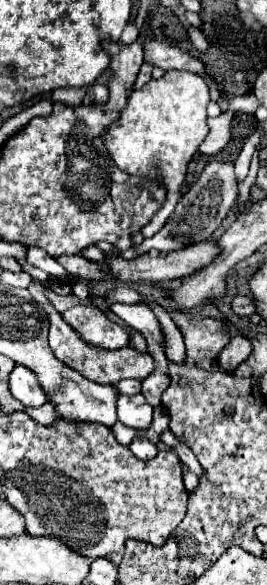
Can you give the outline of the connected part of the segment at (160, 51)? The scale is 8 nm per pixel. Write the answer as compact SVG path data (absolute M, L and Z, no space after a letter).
M151 41L147 45L147 55L145 55L155 67L161 67L165 71L169 69L185 69L191 73L203 73L203 65L199 63L199 59L187 55L185 51L171 47L167 43L159 43L159 41Z

